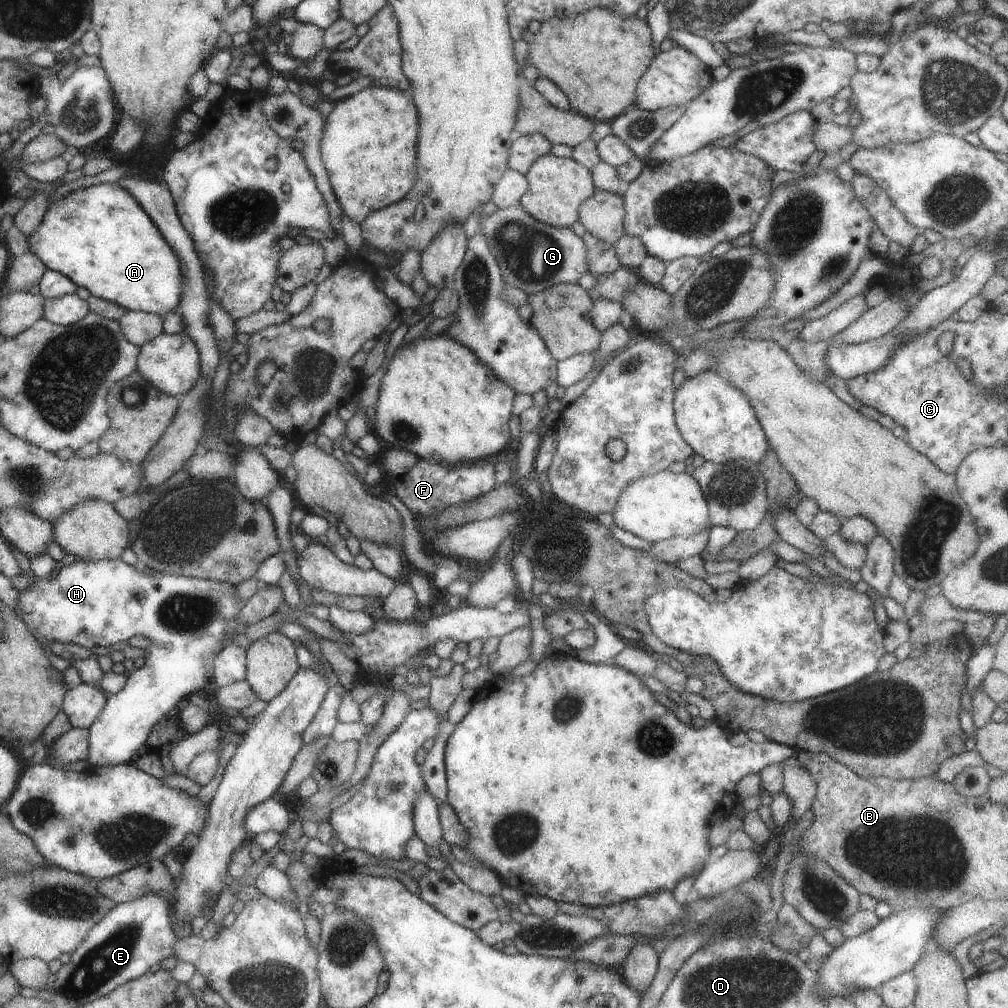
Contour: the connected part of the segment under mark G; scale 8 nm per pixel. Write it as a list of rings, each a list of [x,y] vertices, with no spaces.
[[[517,203],[505,208],[487,208],[480,219],[480,234],[487,241],[489,252],[493,255],[505,285],[519,288],[527,295],[548,289],[557,283],[575,283],[586,271],[586,250],[582,238],[577,237],[569,227],[557,228],[536,221]]]

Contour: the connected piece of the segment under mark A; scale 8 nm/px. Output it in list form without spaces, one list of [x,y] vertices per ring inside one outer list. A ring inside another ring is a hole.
[[[104,182],[90,185],[87,187],[79,187],[76,190],[71,190],[65,196],[51,202],[46,207],[43,213],[43,218],[40,220],[38,227],[26,236],[27,252],[37,256],[46,269],[58,272],[66,276],[70,281],[73,281],[77,286],[85,288],[89,294],[94,297],[105,299],[119,306],[122,306],[126,311],[143,311],[146,313],[159,315],[161,318],[167,311],[176,310],[179,302],[181,275],[180,266],[177,257],[171,252],[167,246],[165,239],[161,236],[159,229],[154,225],[154,222],[147,216],[147,213],[140,207],[140,204],[128,194],[126,190],[118,187],[117,183]]]

